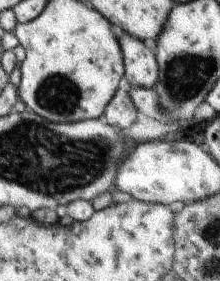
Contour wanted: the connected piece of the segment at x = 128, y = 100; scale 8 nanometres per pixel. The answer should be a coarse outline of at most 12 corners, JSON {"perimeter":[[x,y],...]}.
{"perimeter":[[124,79],[115,99],[105,109],[105,119],[126,129],[139,112]]}

